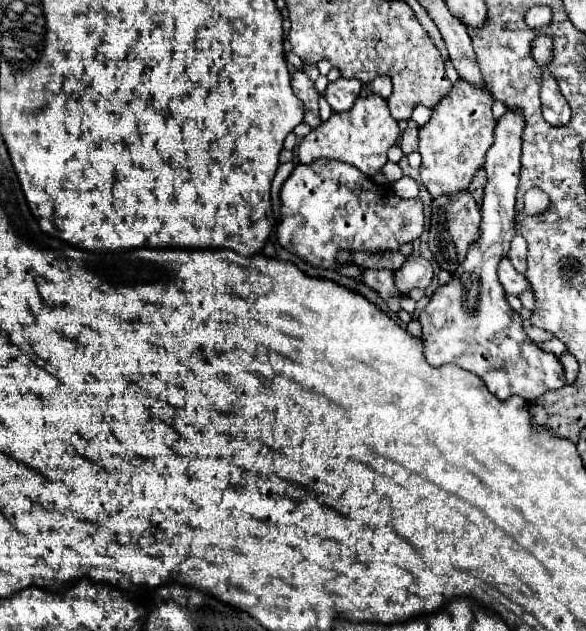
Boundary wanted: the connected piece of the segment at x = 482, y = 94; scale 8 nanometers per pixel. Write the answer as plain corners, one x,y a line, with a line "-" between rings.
460,78
450,86
450,94
438,102
432,110
432,118
418,130
418,152
422,156
420,176
430,196
454,194
468,188
472,176
484,164
486,150
494,142
496,120
492,116
494,98
488,94
486,86
474,86

